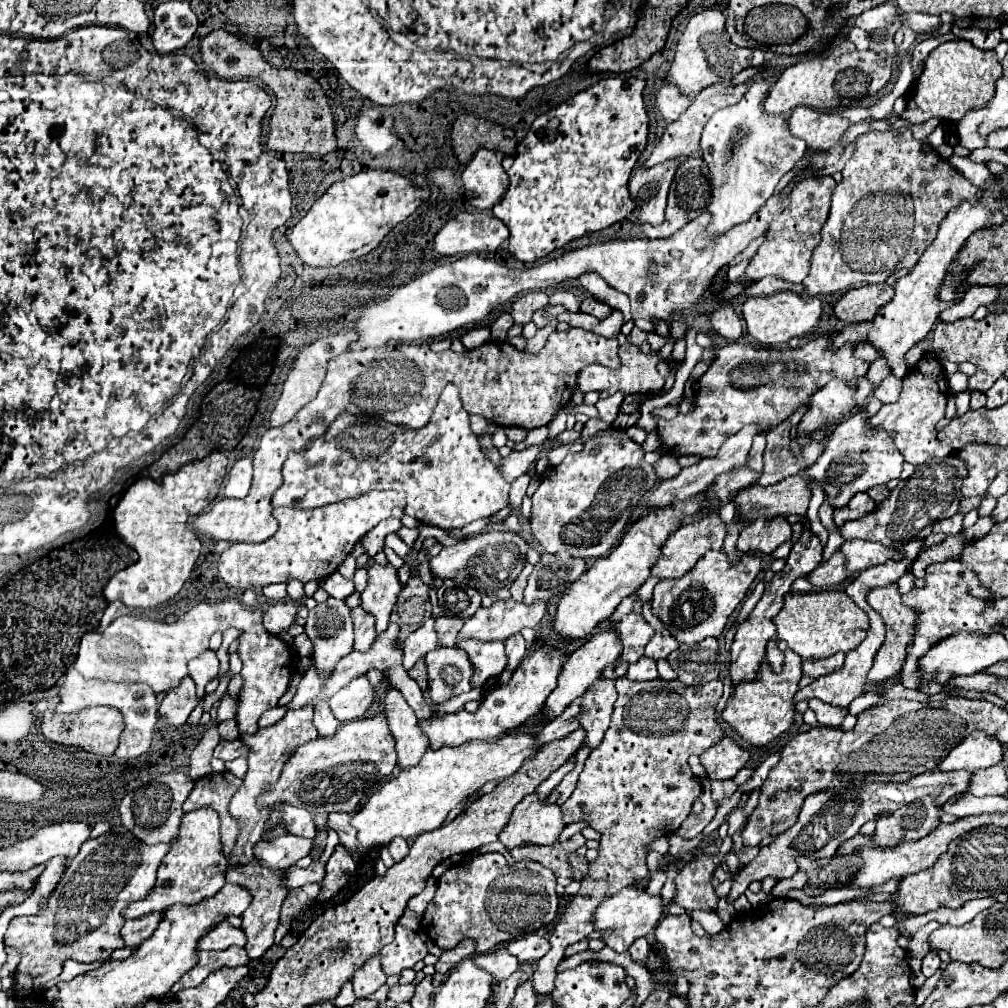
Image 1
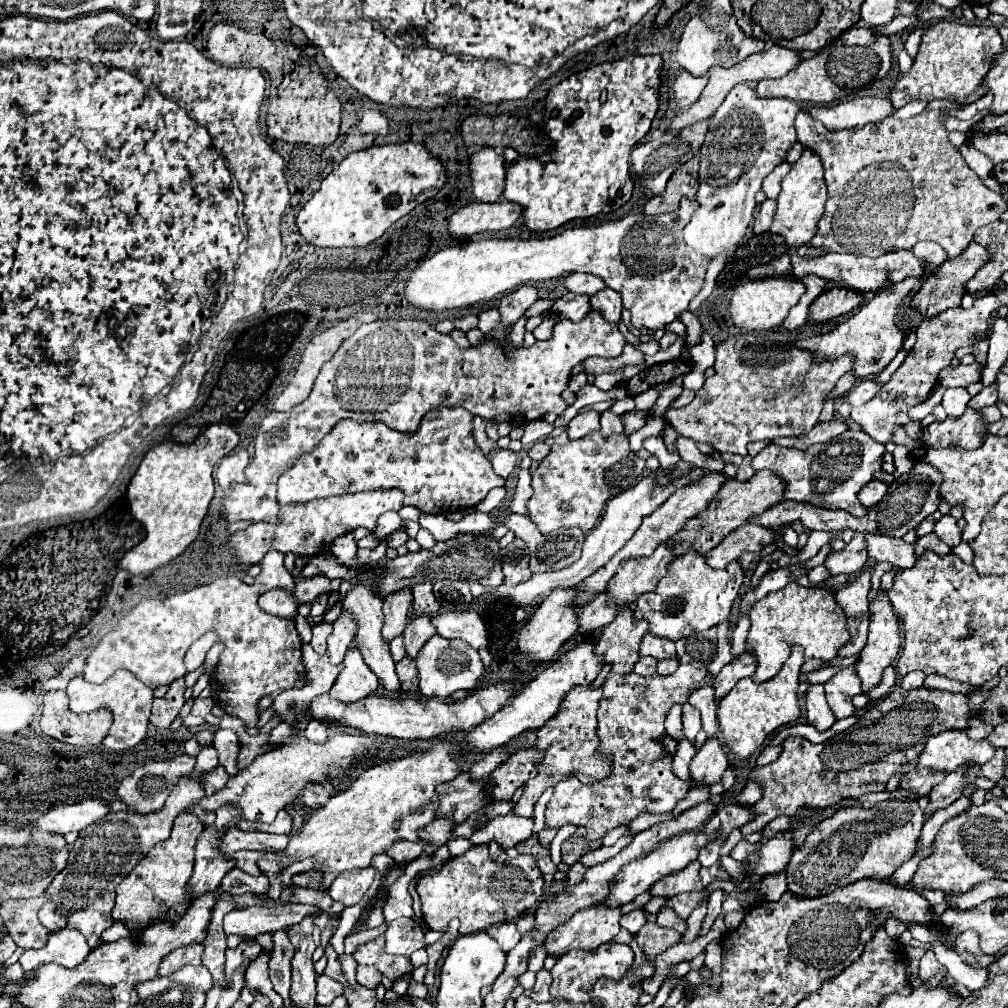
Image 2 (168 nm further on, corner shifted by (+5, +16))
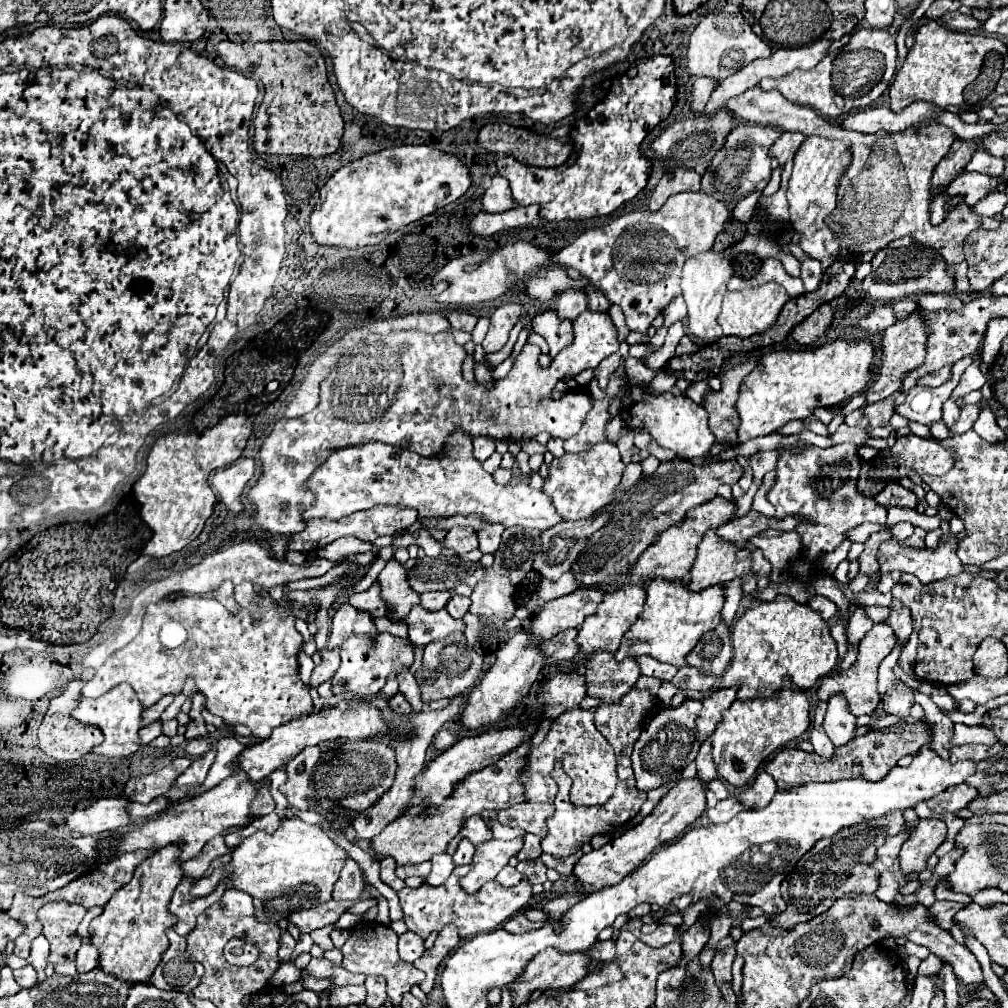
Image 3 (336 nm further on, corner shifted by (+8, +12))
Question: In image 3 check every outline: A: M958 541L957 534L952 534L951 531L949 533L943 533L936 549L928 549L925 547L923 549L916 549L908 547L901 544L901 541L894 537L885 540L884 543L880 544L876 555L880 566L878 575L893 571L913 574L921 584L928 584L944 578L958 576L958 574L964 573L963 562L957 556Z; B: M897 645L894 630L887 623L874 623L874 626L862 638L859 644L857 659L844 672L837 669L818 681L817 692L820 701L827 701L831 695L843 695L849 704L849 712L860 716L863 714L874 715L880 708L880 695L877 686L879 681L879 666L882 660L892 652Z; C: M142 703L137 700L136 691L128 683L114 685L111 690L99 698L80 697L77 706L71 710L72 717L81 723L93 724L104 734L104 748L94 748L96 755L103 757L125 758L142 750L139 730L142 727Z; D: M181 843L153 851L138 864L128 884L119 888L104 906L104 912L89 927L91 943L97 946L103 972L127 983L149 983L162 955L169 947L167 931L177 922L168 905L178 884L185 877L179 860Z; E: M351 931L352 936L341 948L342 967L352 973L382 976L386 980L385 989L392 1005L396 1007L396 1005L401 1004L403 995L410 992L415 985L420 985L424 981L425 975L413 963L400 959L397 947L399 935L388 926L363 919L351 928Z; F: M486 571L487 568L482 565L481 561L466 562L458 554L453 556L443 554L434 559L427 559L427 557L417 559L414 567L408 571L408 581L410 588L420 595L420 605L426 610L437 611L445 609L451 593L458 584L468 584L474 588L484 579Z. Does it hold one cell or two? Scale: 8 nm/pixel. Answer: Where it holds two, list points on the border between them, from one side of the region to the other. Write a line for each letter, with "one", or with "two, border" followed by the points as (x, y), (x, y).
A: one
B: one
C: one
D: one
E: one
F: two, border (451, 592), (449, 590), (428, 590), (420, 595)

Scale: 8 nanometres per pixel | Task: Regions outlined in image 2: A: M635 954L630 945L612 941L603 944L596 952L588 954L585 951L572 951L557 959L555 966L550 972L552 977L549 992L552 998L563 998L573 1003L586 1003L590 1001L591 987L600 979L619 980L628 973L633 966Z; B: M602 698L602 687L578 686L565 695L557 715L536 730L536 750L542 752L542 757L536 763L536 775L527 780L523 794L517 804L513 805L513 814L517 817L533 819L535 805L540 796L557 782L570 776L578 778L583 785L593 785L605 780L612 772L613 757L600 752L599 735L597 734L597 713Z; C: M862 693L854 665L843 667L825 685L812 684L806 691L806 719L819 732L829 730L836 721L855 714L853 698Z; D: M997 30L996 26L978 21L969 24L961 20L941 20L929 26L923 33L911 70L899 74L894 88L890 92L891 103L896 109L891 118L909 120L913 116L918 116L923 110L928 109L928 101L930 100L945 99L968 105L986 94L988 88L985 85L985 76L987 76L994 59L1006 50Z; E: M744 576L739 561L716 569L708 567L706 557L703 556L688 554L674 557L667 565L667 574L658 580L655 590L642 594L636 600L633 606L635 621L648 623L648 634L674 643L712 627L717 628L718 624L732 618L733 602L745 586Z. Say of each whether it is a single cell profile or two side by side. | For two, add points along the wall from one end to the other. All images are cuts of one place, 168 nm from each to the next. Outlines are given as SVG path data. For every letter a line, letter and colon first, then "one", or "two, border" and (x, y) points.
A: one
B: one
C: two, border (824, 685), (823, 691), (828, 707), (836, 720)
D: two, border (927, 101), (924, 99), (912, 99), (896, 109)
E: one

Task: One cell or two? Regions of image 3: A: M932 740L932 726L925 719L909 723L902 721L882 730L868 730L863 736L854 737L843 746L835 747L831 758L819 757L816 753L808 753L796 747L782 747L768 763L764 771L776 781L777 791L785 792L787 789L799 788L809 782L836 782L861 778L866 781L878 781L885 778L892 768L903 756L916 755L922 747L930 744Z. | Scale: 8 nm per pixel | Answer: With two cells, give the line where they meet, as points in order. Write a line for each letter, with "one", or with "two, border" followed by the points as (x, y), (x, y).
A: one

